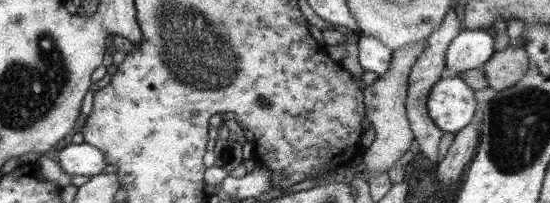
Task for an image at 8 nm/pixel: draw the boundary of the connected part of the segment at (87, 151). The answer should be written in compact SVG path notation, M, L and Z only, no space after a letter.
M86 142L82 144L71 143L60 151L61 170L74 176L96 176L108 168L105 154Z

